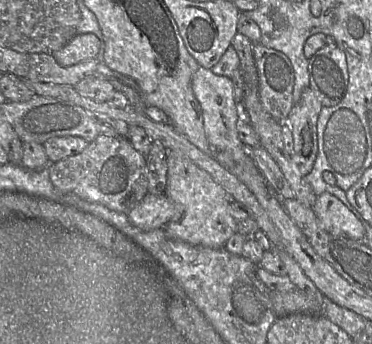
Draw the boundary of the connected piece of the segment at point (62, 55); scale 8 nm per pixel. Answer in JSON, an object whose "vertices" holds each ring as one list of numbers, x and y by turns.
{"vertices":[[77,34,62,49,51,55,62,66,68,67,82,61,95,59,100,48,100,40,93,34]]}

